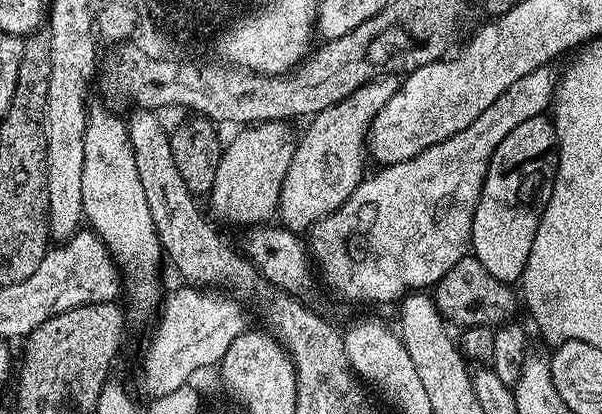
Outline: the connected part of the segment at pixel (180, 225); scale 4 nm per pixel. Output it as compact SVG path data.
M139 107L131 110L132 114L127 114L126 124L128 126L128 141L134 151L134 164L138 167L138 180L142 182L142 191L146 195L146 203L150 206L150 219L154 219L156 234L160 240L160 248L163 256L172 260L172 265L185 277L187 284L192 287L224 287L220 285L233 285L236 289L244 289L247 285L252 285L258 281L257 271L252 262L241 252L230 249L208 226L206 218L200 214L200 209L196 206L197 198L186 187L182 180L182 175L178 167L174 164L174 151L170 151L170 133L155 116L153 110Z

